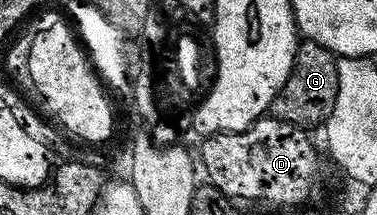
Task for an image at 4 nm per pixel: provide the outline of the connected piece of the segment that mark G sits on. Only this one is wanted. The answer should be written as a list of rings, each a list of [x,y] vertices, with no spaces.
[[[301,41],[296,47],[290,76],[286,76],[286,84],[282,84],[272,101],[271,117],[311,131],[312,126],[323,127],[330,112],[334,112],[334,100],[338,100],[337,55],[331,54],[325,46],[317,42]]]

